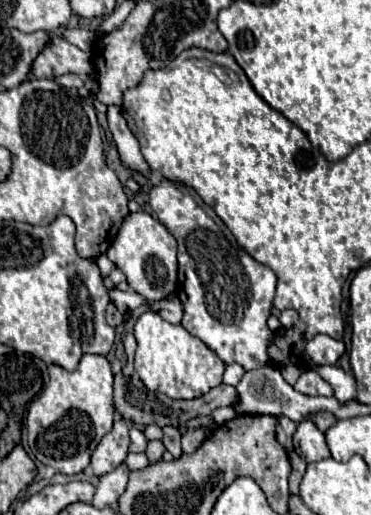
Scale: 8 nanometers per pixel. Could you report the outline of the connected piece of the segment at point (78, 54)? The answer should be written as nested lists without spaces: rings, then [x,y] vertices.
[[[53,37],[33,61],[33,75],[35,77],[51,77],[59,79],[65,73],[77,73],[87,77],[93,71],[91,53],[81,51],[75,45],[69,45],[61,37]]]

